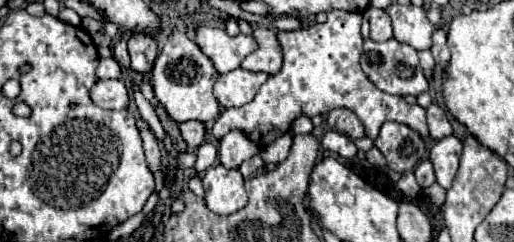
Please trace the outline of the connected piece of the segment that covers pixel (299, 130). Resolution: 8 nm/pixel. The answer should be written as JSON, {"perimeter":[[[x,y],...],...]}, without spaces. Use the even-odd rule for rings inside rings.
{"perimeter":[[[298,117],[292,125],[294,135],[310,135],[312,133],[312,121],[308,117]]]}

